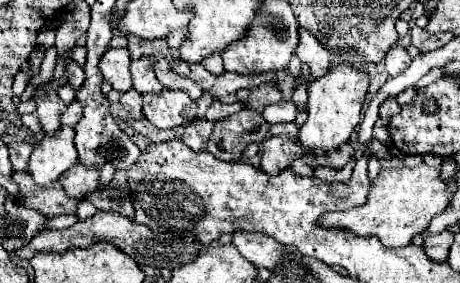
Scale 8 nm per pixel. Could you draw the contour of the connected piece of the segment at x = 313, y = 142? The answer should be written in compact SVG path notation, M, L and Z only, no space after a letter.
M348 61L330 65L328 73L320 79L314 79L308 83L308 119L300 127L298 139L306 147L318 147L322 151L332 151L338 145L346 143L348 137L354 133L356 125L360 123L362 103L366 99L370 85L370 75L364 69L356 69Z

